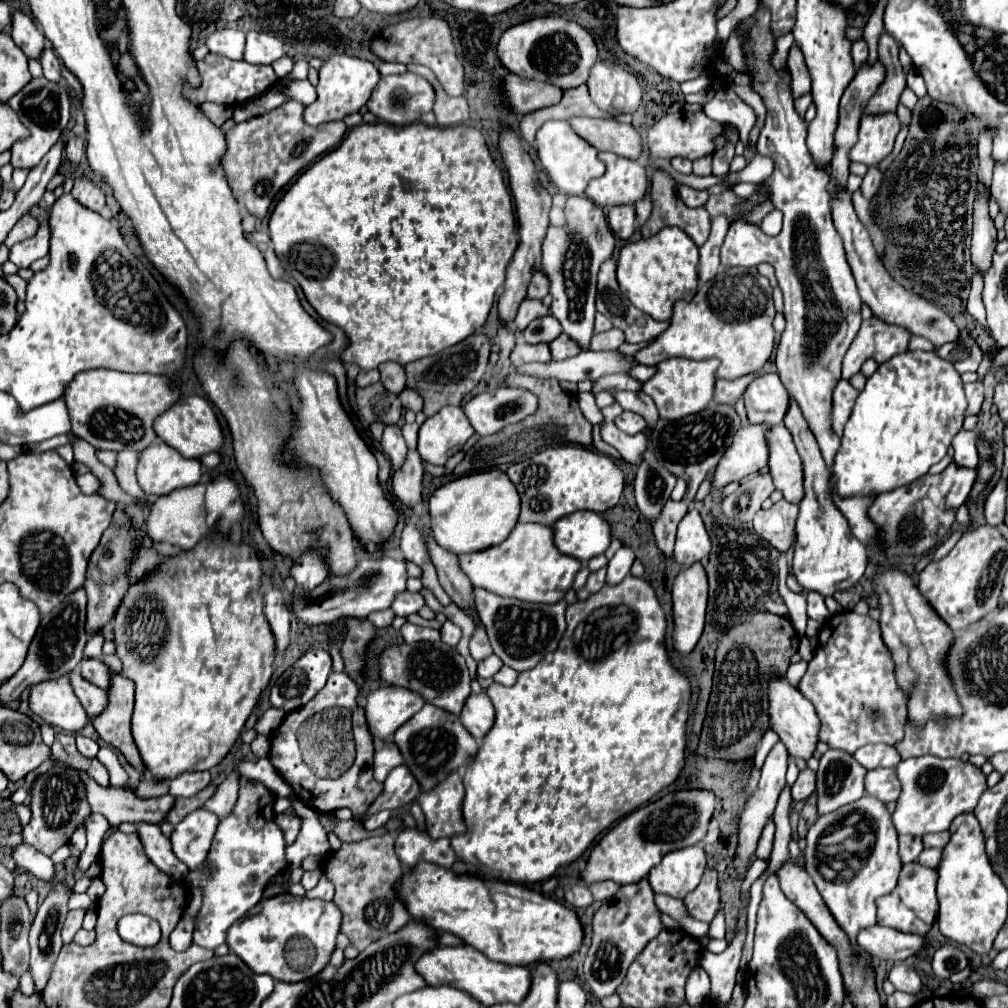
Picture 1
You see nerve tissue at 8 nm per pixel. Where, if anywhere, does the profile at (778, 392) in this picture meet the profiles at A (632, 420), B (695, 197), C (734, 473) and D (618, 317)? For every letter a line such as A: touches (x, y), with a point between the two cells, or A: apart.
A: apart
B: apart
C: touches (761, 423)
D: apart

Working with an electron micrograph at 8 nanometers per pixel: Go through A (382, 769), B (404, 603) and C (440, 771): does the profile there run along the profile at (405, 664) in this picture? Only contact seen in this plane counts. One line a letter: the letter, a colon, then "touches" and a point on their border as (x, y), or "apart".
A: apart
B: apart
C: touches (442, 709)

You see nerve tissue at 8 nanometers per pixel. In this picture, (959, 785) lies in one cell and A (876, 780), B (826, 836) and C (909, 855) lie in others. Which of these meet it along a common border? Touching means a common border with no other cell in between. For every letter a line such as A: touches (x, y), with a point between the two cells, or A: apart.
A: touches (900, 782)
B: touches (894, 825)
C: touches (910, 834)

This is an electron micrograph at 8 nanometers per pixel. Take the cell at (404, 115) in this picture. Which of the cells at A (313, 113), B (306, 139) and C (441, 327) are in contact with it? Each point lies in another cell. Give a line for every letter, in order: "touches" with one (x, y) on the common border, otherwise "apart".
A: touches (372, 89)
B: apart
C: touches (397, 125)

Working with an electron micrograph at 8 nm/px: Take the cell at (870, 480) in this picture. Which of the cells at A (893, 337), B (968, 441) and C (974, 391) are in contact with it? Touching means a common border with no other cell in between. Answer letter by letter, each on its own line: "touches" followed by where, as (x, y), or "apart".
A: touches (893, 356)
B: touches (955, 436)
C: touches (965, 399)

